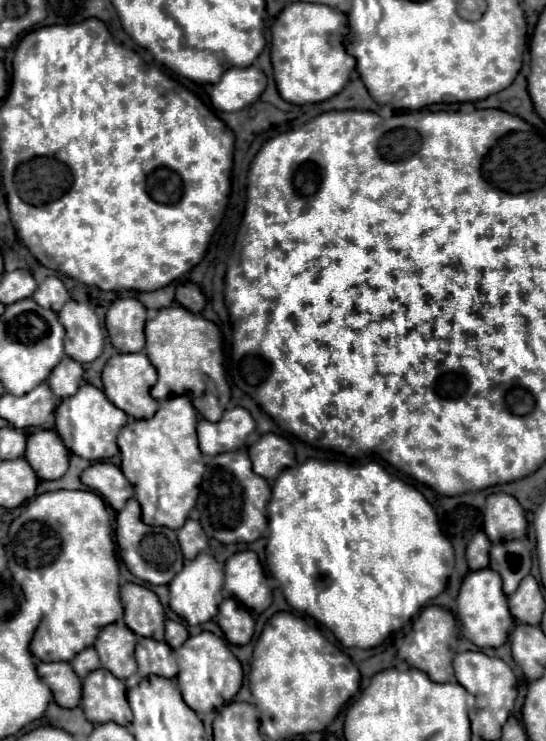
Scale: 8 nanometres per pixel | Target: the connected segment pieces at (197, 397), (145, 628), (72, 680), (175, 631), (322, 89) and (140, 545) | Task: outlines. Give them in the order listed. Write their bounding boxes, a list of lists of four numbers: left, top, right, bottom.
[[144,304,230,420],[120,584,164,640],[38,662,82,708],[166,620,188,650],[270,4,356,104],[116,498,184,584]]

